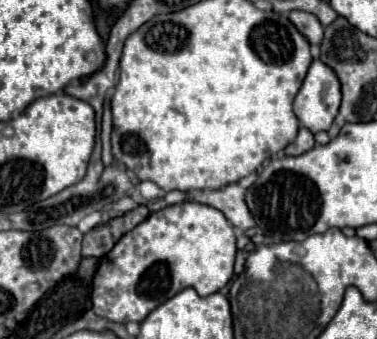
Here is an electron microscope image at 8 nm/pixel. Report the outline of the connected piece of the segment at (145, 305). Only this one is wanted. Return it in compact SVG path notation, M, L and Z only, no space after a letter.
M178 203L150 213L146 221L122 235L110 253L100 257L96 275L92 279L92 309L98 317L106 317L114 323L142 323L154 307L162 305L166 299L172 299L178 291L188 287L196 289L200 297L216 293L222 289L234 275L234 257L236 257L236 237L234 227L226 221L220 211L200 203Z

